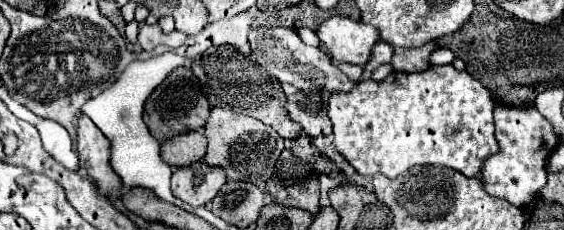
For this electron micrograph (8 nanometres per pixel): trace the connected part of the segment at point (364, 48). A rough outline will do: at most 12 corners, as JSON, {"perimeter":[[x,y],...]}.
{"perimeter":[[331,17],[317,29],[337,61],[365,65],[373,25]]}

